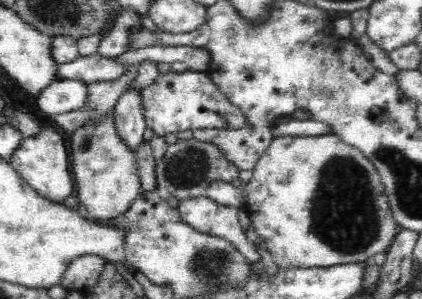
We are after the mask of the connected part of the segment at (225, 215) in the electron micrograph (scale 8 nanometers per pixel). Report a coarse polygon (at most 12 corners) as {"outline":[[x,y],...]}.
{"outline":[[206,196],[176,208],[195,231],[230,241],[248,261],[261,259],[245,238],[239,208]]}

